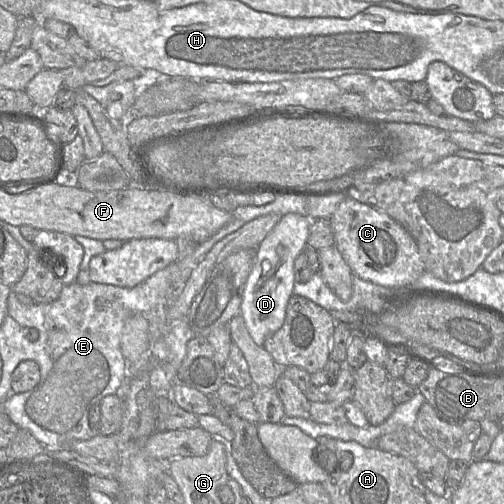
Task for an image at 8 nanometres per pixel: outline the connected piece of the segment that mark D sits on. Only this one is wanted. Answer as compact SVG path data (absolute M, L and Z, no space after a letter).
M283 215L255 249L254 264L245 284L239 314L258 346L263 346L265 340L284 323L288 301L294 295L294 260L307 246L310 225L311 219L307 216Z

